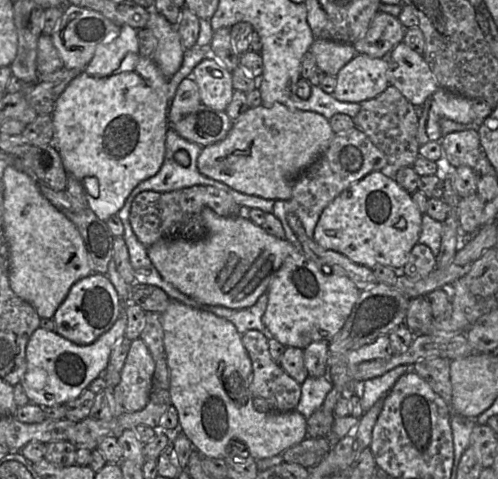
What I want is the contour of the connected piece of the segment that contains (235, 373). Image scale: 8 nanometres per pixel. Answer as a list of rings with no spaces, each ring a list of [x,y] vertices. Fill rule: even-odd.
[[[171,298],[168,307],[161,313],[161,321],[169,368],[171,403],[178,412],[181,430],[201,456],[225,459],[230,444],[239,441],[245,444],[250,456],[257,461],[282,454],[307,437],[307,419],[298,411],[259,412],[254,408],[254,397],[248,392],[252,381],[252,362],[242,343],[242,335],[232,322]],[[227,378],[238,381],[238,396],[232,395],[227,389]]]

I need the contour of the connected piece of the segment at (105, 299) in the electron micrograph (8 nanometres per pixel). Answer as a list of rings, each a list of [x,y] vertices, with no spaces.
[[[92,273],[75,282],[57,308],[53,316],[55,332],[78,345],[91,344],[114,325],[123,305],[107,275]]]

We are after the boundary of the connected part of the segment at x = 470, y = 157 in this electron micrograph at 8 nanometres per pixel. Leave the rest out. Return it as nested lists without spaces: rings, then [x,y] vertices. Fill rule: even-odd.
[[[476,129],[452,132],[442,136],[440,145],[442,156],[455,168],[459,166],[474,168],[482,151]]]

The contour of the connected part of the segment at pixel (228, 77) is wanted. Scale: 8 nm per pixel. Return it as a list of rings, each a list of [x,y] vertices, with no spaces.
[[[208,56],[194,67],[191,77],[198,85],[201,103],[225,111],[234,92],[232,73],[214,57]]]

